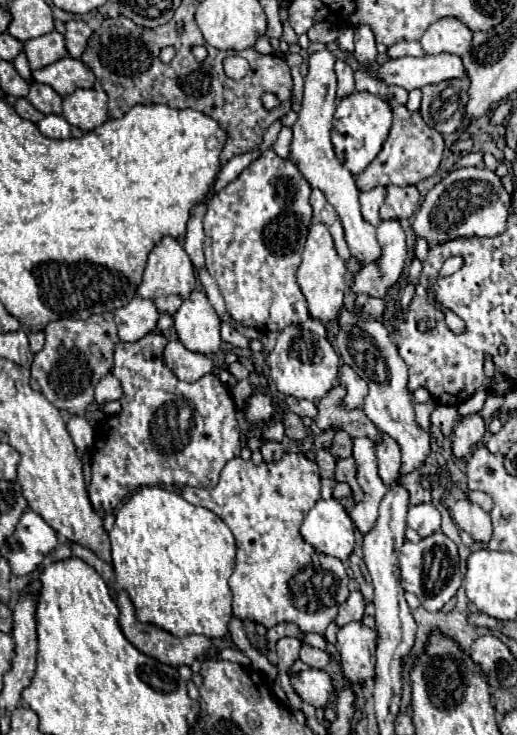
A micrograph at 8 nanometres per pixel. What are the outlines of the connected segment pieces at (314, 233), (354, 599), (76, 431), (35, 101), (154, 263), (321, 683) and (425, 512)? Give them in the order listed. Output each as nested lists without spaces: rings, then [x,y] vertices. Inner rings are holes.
[[[314,223],[308,233],[306,247],[302,251],[302,263],[298,267],[298,285],[308,301],[310,315],[324,323],[336,319],[342,309],[344,289],[346,289],[346,261],[336,253],[334,239],[324,223]]]
[[[352,591],[350,597],[340,605],[340,611],[338,611],[338,617],[336,617],[336,625],[344,627],[350,621],[360,621],[362,615],[364,615],[364,607],[366,607],[366,603],[362,599],[362,593],[360,591]]]
[[[72,417],[72,419],[68,421],[68,433],[70,433],[74,445],[76,445],[80,451],[88,453],[92,441],[94,441],[94,429],[92,429],[92,425],[90,425],[84,417]]]
[[[30,83],[30,93],[28,93],[28,101],[42,113],[62,113],[62,97],[44,83]]]
[[[162,237],[156,243],[156,247],[152,249],[152,253],[148,255],[148,263],[144,269],[142,283],[138,287],[138,295],[146,297],[146,299],[154,299],[160,313],[174,315],[178,311],[178,307],[182,305],[182,297],[188,297],[194,291],[194,285],[196,285],[194,265],[192,265],[190,257],[186,255],[182,243],[174,237]]]
[[[308,669],[290,675],[290,683],[298,697],[314,707],[326,707],[332,701],[334,687],[330,677],[320,669]]]
[[[414,505],[408,511],[408,527],[412,527],[418,535],[428,537],[440,529],[440,513],[434,505]]]

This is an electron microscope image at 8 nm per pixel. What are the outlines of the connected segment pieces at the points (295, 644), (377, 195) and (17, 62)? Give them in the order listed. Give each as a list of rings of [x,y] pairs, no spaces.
[[[292,637],[280,639],[280,641],[276,643],[276,653],[278,653],[278,657],[280,657],[278,667],[284,669],[284,671],[288,671],[288,669],[294,665],[294,661],[298,659],[300,647],[302,647],[302,643],[300,643],[298,639],[292,639]]]
[[[378,185],[370,191],[360,191],[360,205],[362,205],[362,217],[372,223],[372,225],[378,225],[380,223],[380,205],[384,205],[384,199],[386,199],[386,187]]]
[[[20,53],[14,61],[14,67],[16,67],[16,71],[24,77],[24,79],[32,79],[32,69],[30,69],[30,65],[28,65],[28,59],[26,59],[26,55],[24,53]]]

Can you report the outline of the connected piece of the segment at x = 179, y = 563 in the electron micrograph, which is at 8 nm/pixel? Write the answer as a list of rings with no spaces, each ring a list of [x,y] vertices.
[[[160,485],[145,486],[118,509],[116,523],[108,535],[112,543],[116,589],[130,595],[138,621],[162,627],[176,637],[196,633],[216,639],[228,633],[228,621],[232,617],[228,579],[236,563],[236,543],[230,527],[218,515],[188,503],[176,491],[168,491]]]

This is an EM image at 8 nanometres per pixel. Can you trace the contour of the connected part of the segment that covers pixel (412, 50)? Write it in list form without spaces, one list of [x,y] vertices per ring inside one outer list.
[[[404,41],[404,43],[396,43],[388,49],[388,57],[396,59],[396,57],[406,57],[406,55],[414,55],[414,57],[422,57],[424,49],[418,41]]]

